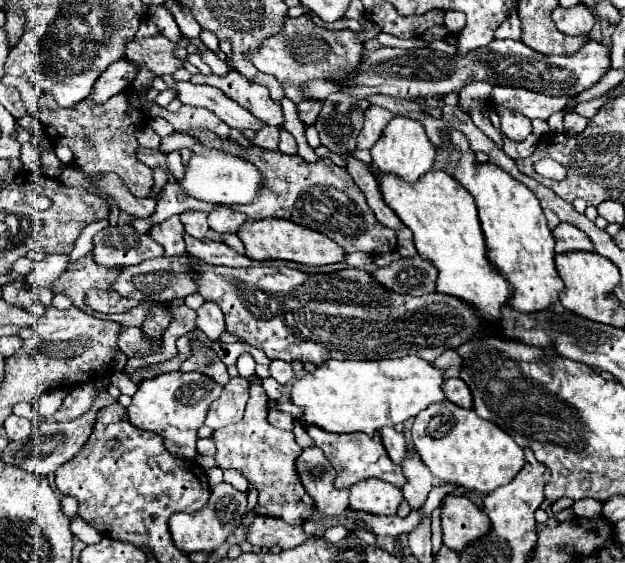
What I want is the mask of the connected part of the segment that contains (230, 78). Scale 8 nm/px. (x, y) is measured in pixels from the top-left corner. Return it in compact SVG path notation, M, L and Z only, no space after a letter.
M230 70L226 76L192 76L196 80L202 80L202 84L214 86L222 90L228 98L238 102L242 108L250 110L254 116L264 120L270 126L282 126L284 114L280 102L274 102L268 94L268 88L250 82L240 72Z

